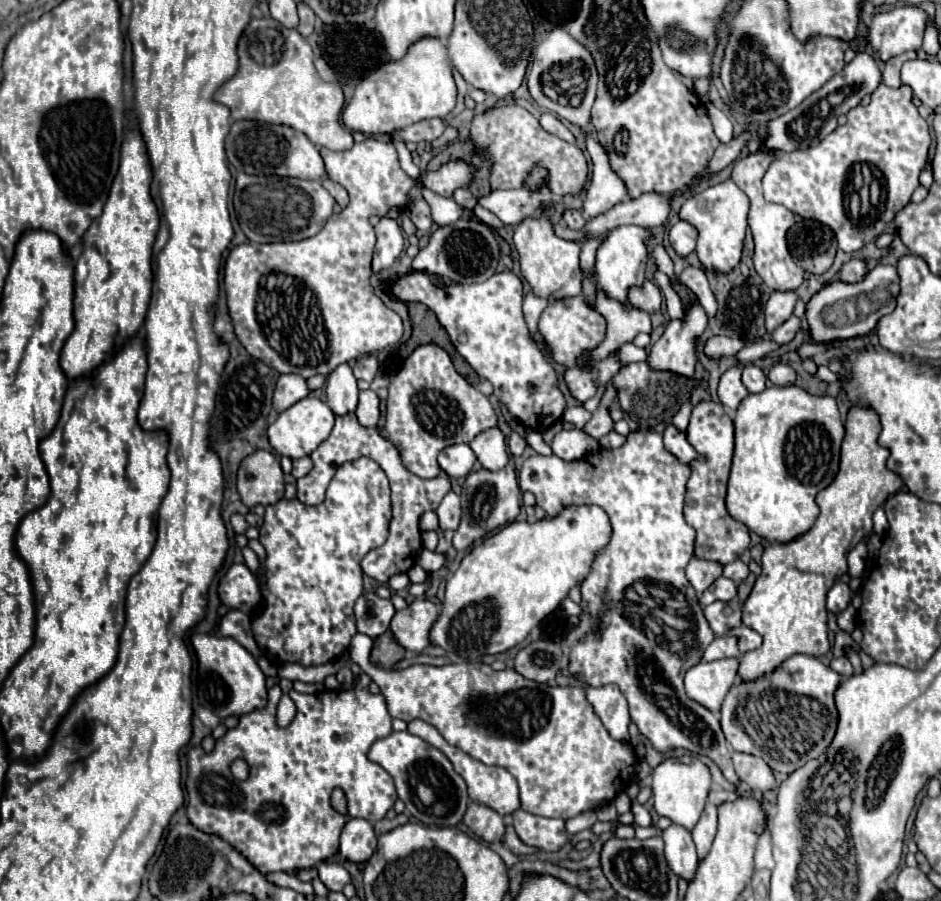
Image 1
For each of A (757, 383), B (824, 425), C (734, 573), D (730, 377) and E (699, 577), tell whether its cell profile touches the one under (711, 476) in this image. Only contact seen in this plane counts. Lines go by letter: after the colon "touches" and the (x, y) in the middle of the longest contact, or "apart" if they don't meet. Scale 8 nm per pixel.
A: apart
B: touches (728, 479)
C: touches (731, 561)
D: touches (724, 407)
E: touches (708, 559)

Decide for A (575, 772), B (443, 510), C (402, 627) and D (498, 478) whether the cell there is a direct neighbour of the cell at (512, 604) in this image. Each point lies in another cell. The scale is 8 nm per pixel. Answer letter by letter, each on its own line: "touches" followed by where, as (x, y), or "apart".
A: touches (470, 660)
B: apart
C: touches (433, 624)
D: touches (492, 532)

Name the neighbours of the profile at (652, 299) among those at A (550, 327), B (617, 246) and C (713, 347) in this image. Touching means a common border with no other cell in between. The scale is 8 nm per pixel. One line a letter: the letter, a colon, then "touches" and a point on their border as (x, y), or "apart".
A: apart
B: touches (630, 289)
C: apart

